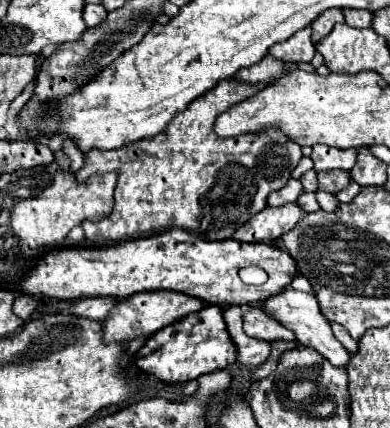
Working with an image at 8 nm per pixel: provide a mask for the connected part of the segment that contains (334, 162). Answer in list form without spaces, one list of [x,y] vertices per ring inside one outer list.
[[[325,145],[313,147],[313,153],[311,153],[317,173],[331,171],[331,169],[351,171],[355,157],[357,157],[357,149],[335,149],[335,147],[325,147]]]

